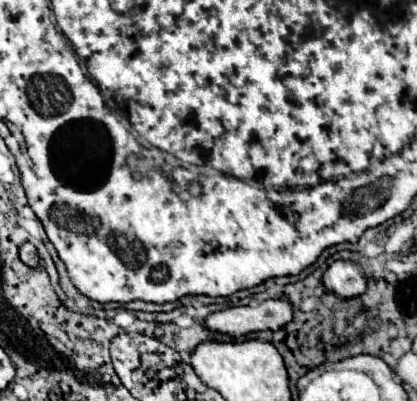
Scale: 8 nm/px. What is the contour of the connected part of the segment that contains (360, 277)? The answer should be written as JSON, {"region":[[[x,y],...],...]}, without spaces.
{"region":[[[335,260],[323,274],[323,284],[341,298],[353,298],[367,290],[363,268],[351,260]]]}

